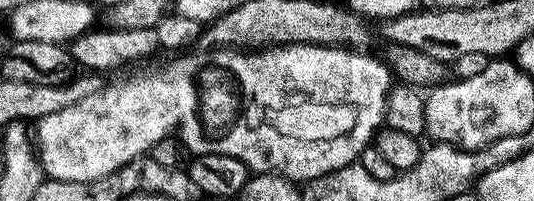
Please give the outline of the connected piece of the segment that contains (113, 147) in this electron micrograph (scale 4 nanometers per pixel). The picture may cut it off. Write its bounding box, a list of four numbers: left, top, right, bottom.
[38,44,390,182]

